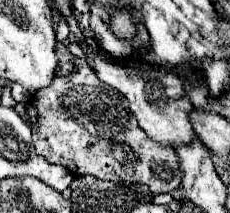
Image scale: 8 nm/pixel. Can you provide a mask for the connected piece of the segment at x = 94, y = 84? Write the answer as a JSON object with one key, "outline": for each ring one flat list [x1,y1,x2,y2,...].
{"outline":[[73,58,75,72,55,76,51,86,31,96,39,112,33,146,49,164,65,166,73,176,91,174,121,184,145,184,153,194,173,192,181,184,179,160,173,148,155,144,137,124,127,98,103,84,85,58]]}

